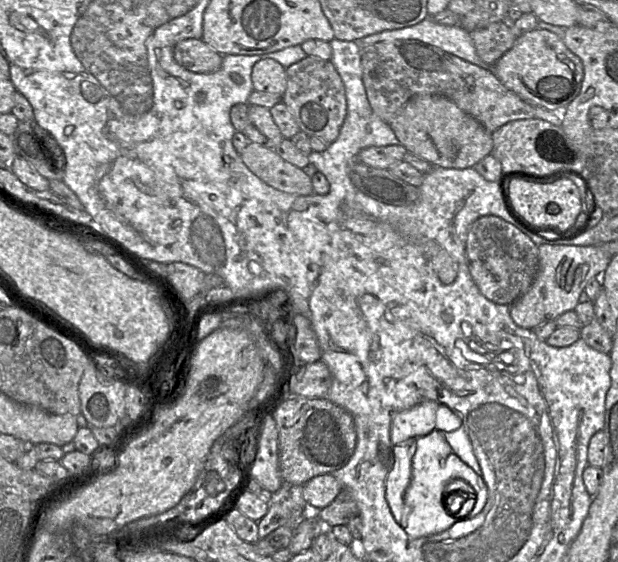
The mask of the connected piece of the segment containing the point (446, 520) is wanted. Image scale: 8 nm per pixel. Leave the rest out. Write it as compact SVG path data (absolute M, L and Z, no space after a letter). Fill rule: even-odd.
M463 425L452 432L434 429L418 437L415 445L411 480L403 498L403 513L407 508L409 509L403 529L411 539L443 532L459 520L477 515L484 508L488 498L487 486ZM453 479L462 479L467 482L473 488L475 498L468 493L462 493L454 499L451 494L447 498L449 492L445 495L445 488ZM460 496L466 496L470 500L470 505L466 509L464 509L465 504L461 504L462 500L457 500Z

